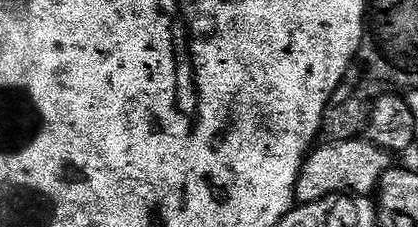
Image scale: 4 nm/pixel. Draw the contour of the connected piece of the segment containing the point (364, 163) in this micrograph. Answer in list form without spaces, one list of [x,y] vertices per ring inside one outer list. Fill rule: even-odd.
[[[364,137],[317,146],[305,158],[300,177],[296,180],[295,202],[297,204],[313,203],[319,199],[325,199],[327,195],[345,193],[371,196],[377,190],[381,177],[393,166],[394,160],[392,159],[393,156],[389,152],[384,151],[378,145],[369,143]]]

